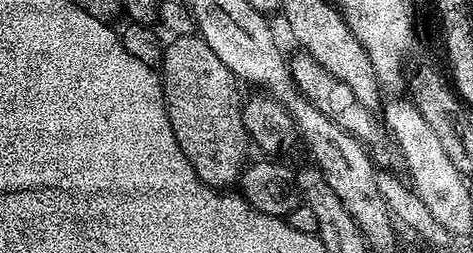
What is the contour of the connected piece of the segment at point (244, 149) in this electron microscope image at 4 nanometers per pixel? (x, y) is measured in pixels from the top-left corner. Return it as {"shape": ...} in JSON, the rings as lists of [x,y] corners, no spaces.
{"shape":[[[199,35],[172,37],[164,50],[162,80],[178,147],[188,161],[198,163],[199,175],[242,178],[250,164],[250,138],[244,118],[246,101],[240,98],[241,86],[230,67],[210,51]]]}

